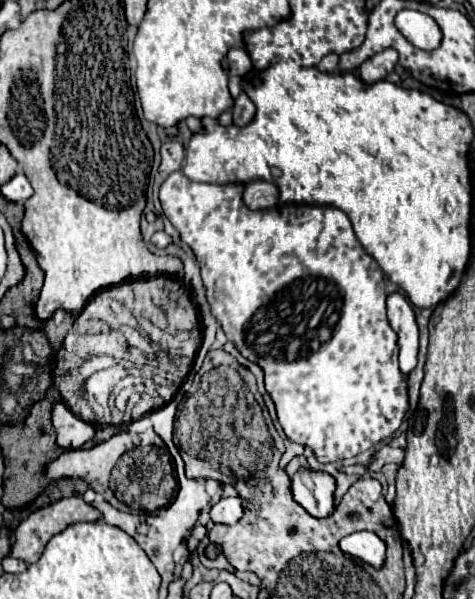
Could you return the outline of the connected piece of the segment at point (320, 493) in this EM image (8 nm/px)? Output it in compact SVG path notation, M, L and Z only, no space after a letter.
M300 469L292 475L292 495L314 517L326 517L334 509L334 479L328 473Z

